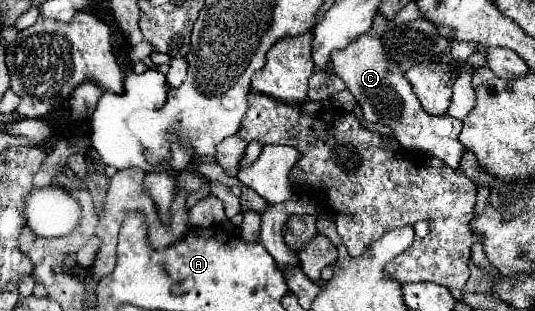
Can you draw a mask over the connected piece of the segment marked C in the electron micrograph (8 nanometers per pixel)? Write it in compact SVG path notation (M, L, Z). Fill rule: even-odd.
M363 34L355 38L345 50L337 50L335 54L331 54L331 62L333 72L347 84L349 92L359 102L365 120L389 126L393 130L393 136L403 148L441 158L453 170L459 168L461 156L467 152L465 146L459 142L461 122L451 118L449 114L431 116L423 112L419 100L411 90L411 84L399 72L397 64L391 62L387 54L383 54L379 36Z

